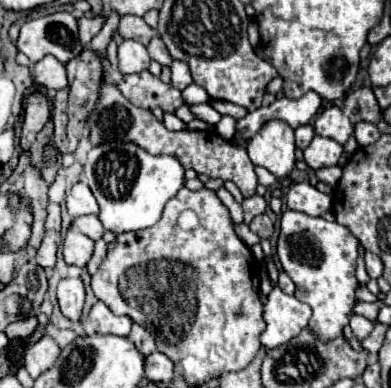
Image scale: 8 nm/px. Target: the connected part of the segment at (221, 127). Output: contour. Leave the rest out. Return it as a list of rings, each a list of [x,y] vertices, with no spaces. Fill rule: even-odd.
[[[222,116],[222,120],[216,124],[216,132],[224,140],[232,140],[234,138],[234,130],[236,130],[236,118],[232,118],[232,116]]]

